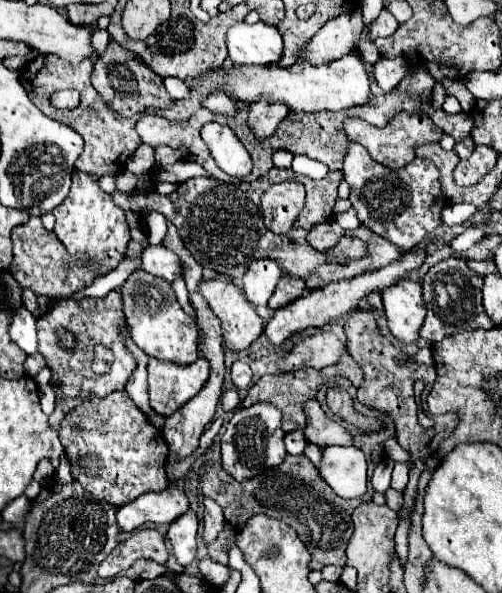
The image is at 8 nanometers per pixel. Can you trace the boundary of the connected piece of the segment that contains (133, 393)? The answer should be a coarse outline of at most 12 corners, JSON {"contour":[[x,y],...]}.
{"contour":[[126,336],[126,346],[138,360],[138,368],[126,384],[126,392],[147,416],[149,404],[146,366],[150,356],[144,354]]}

